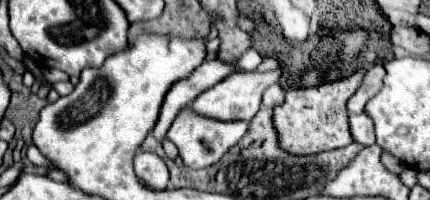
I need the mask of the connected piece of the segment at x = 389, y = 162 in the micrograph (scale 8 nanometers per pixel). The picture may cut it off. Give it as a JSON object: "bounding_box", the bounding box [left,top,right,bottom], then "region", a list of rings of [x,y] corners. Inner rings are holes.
{"bounding_box":[381,151,407,175],"region":[[[387,151],[381,153],[381,161],[391,173],[397,173],[397,175],[403,173],[403,169],[407,169],[407,165],[403,165],[403,161],[399,161],[397,157],[391,157],[391,153],[387,153]]]}

